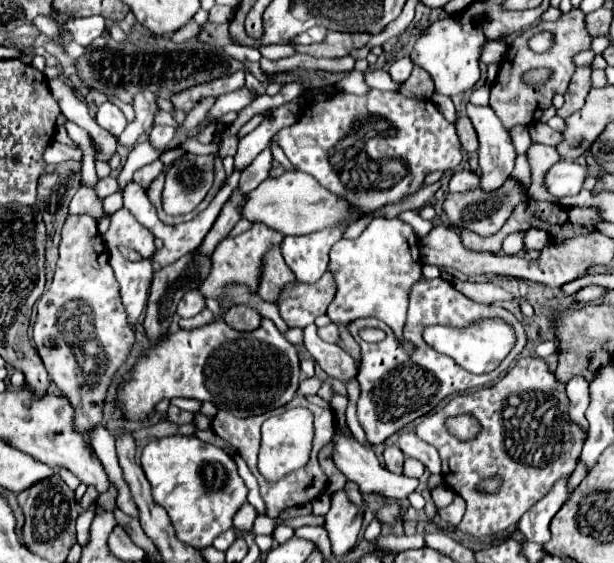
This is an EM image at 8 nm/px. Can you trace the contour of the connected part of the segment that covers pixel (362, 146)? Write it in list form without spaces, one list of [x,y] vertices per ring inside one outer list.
[[[375,88],[365,96],[335,92],[327,100],[313,102],[295,124],[279,130],[273,136],[273,142],[283,148],[285,156],[297,170],[311,174],[323,188],[351,200],[363,212],[417,192],[429,172],[455,170],[463,158],[455,124],[447,122],[431,100],[413,100],[401,92],[381,92]]]

